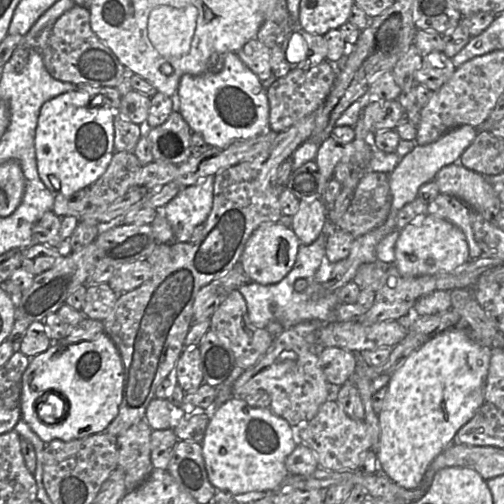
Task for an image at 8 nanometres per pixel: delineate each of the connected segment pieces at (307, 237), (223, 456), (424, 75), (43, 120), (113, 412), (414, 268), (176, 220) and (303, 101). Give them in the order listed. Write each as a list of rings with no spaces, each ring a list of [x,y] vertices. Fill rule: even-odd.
[[[300,200],[298,210],[292,216],[292,229],[301,244],[309,245],[321,234],[327,219],[328,210],[323,200]]]
[[[232,397],[212,408],[205,435],[201,441],[209,481],[220,493],[241,495],[249,492],[276,492],[289,475],[285,460],[299,442],[296,428],[285,419],[275,415],[270,408],[249,406],[243,397]]]
[[[431,53],[423,57],[422,67],[415,73],[415,81],[434,92],[452,77],[455,70],[451,59],[445,53]]]
[[[70,91],[45,102],[41,107],[35,133],[37,171],[54,196],[70,196],[92,185],[106,171],[115,153],[116,113],[94,104],[95,99],[87,92]]]
[[[102,333],[91,341],[82,341],[71,345],[60,345],[52,342],[49,348],[35,357],[22,376],[21,418],[33,432],[45,443],[52,440],[71,441],[86,438],[106,431],[106,428],[118,415],[124,389],[124,368],[118,349],[107,334]],[[58,395],[65,402],[66,415],[55,424],[48,424],[42,419],[45,416],[41,407],[45,407],[50,396]]]
[[[426,214],[406,225],[395,245],[395,265],[404,277],[449,273],[470,261],[464,234],[449,221]]]
[[[210,175],[198,183],[184,187],[162,209],[174,234],[174,241],[188,242],[196,226],[204,223],[213,205],[214,175]]]
[[[323,61],[308,69],[292,69],[286,76],[277,78],[266,91],[270,130],[276,133],[285,131],[306,116],[316,113],[330,94],[337,74],[335,64]]]

